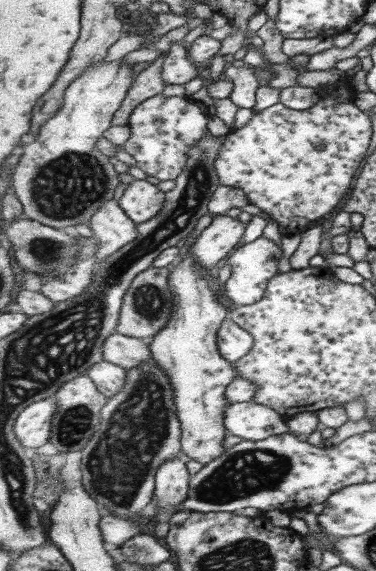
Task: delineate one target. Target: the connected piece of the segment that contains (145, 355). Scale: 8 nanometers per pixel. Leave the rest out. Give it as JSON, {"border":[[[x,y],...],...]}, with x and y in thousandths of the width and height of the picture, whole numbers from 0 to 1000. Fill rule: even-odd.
{"border":[[[309,581],[279,597],[274,623],[277,630],[348,648],[402,630],[407,618],[396,597]]]}

